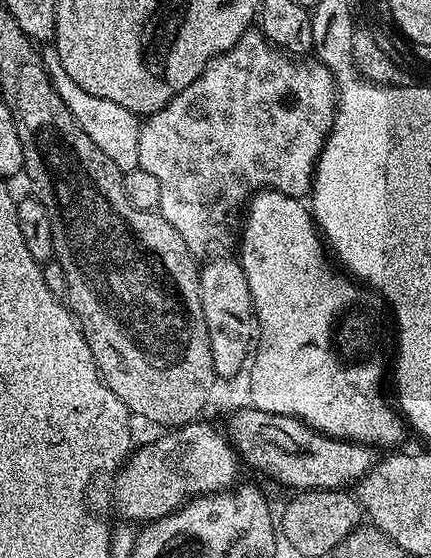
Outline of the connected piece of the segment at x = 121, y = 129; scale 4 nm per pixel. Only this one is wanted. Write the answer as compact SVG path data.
M53 47L44 48L42 54L43 65L51 77L57 95L61 95L61 99L65 103L65 107L69 107L73 119L77 119L77 123L81 123L85 135L89 135L89 139L93 139L93 143L97 143L97 147L101 147L101 151L105 151L105 155L109 155L109 159L113 159L113 163L117 163L117 167L123 174L138 169L141 155L141 131L139 130L141 121L136 113L125 111L125 107L112 103L109 99L89 95L89 91L85 91L85 87L77 87L77 83L73 83L72 77L66 73L65 67L61 67L61 59Z

